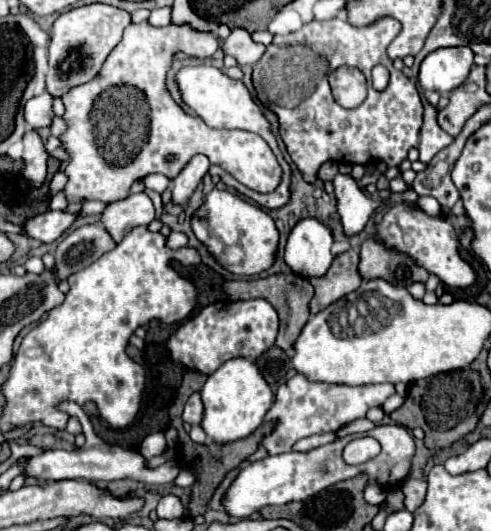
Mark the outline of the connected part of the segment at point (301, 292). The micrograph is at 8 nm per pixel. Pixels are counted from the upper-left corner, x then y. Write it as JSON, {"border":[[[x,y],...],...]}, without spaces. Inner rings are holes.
{"border":[[[294,273],[290,275],[268,275],[264,279],[252,279],[252,281],[228,281],[224,285],[224,291],[230,295],[230,299],[266,299],[274,305],[274,309],[280,315],[280,333],[276,339],[276,345],[282,347],[288,355],[294,353],[294,341],[298,339],[298,333],[302,331],[302,325],[306,325],[310,317],[310,299],[314,297],[314,287],[306,277],[298,277]]]}

